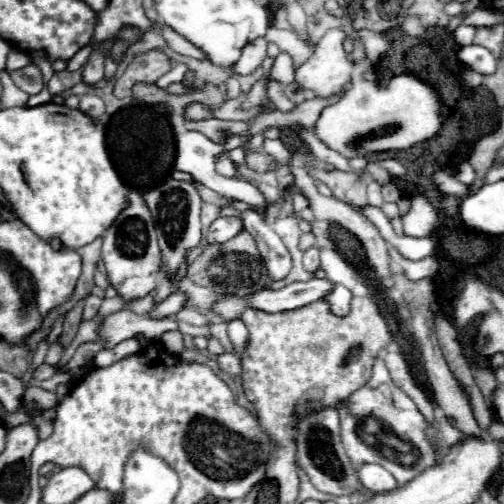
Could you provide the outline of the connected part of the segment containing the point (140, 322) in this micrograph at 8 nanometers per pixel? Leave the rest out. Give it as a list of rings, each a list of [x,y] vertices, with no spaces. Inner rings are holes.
[[[118,311],[102,323],[98,339],[106,341],[106,347],[114,347],[124,339],[134,337],[136,333],[144,333],[148,343],[158,343],[162,333],[176,329],[178,329],[178,321],[174,321],[172,317],[152,319],[148,315],[142,317],[134,315],[132,311]]]

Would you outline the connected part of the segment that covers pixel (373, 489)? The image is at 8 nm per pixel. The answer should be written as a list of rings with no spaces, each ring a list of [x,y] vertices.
[[[362,465],[358,471],[358,477],[360,477],[360,483],[374,495],[388,493],[398,487],[396,479],[380,465]]]

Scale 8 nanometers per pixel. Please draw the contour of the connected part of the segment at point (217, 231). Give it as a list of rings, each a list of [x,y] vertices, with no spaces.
[[[220,217],[210,225],[208,231],[208,243],[224,243],[236,237],[242,231],[242,223],[238,217]]]

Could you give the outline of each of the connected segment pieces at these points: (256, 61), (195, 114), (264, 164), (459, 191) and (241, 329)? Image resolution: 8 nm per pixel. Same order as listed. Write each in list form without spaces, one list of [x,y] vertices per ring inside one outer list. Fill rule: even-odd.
[[[256,39],[242,49],[242,55],[240,55],[238,63],[234,65],[234,73],[250,75],[262,65],[264,59],[266,59],[266,39]]]
[[[196,103],[196,105],[190,105],[186,109],[186,119],[206,119],[206,117],[212,117],[212,109]]]
[[[262,151],[250,153],[250,155],[246,157],[246,163],[248,163],[248,167],[250,167],[250,169],[254,169],[254,171],[268,171],[268,169],[272,169],[272,167],[274,167],[272,157],[270,157],[270,155],[266,155],[266,153],[262,153]]]
[[[438,171],[438,173],[434,175],[434,183],[440,187],[442,193],[454,195],[454,197],[468,197],[468,195],[470,195],[470,189],[472,189],[472,185],[462,183],[462,181],[454,179],[452,175],[448,175],[448,173],[444,173],[444,171]]]
[[[234,319],[234,321],[228,323],[228,335],[234,343],[234,351],[240,353],[246,347],[246,341],[248,341],[248,329],[242,323],[242,319]]]

